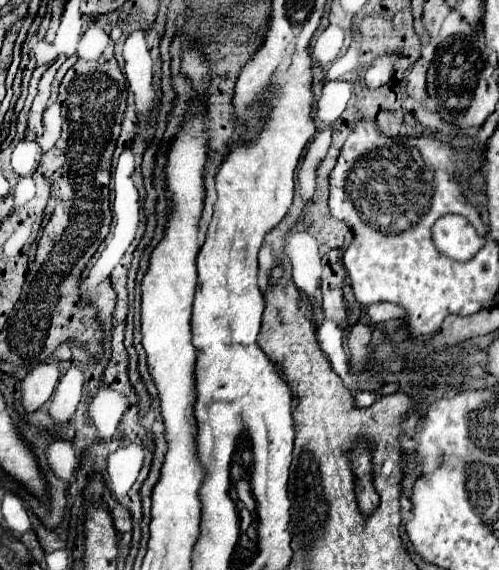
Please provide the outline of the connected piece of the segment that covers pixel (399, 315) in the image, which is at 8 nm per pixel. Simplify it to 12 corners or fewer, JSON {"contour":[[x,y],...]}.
{"contour":[[374,303],[368,317],[374,323],[404,319],[406,311],[394,303]]}

